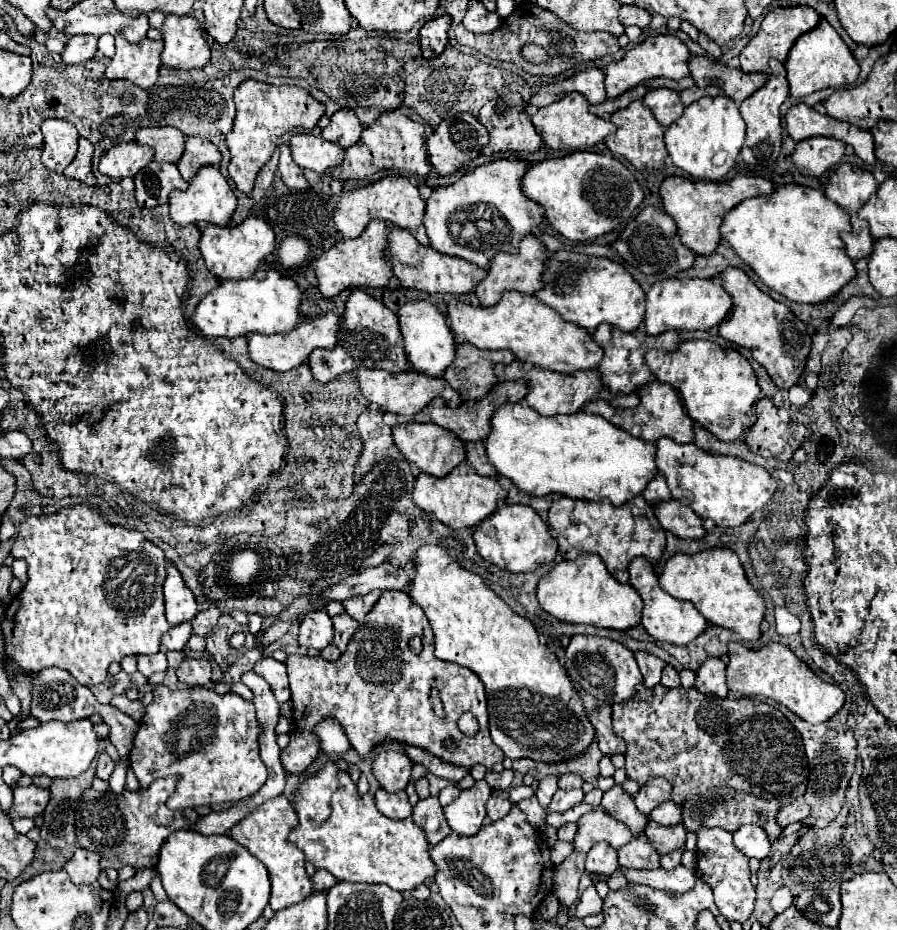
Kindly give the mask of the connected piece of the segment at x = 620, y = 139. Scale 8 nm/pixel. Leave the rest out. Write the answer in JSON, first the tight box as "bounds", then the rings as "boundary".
{"bounds":[605,100,667,170],"boundary":[[[635,100],[627,108],[615,112],[611,116],[611,122],[617,126],[617,132],[605,140],[605,146],[611,150],[615,158],[629,162],[635,170],[663,168],[665,158],[667,158],[665,142],[663,142],[663,128],[657,124],[657,120],[651,116],[649,108],[645,108],[641,100]]]}

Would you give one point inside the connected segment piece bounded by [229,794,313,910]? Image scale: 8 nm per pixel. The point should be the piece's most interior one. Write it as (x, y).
(264, 832)

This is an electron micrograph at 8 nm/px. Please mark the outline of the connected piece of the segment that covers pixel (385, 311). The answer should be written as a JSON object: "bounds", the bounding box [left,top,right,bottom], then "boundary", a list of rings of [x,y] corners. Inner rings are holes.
{"bounds":[309,290,407,382],"boundary":[[[353,290],[351,298],[347,300],[345,314],[341,318],[341,334],[339,334],[337,348],[311,354],[309,366],[311,366],[313,376],[319,382],[335,380],[337,376],[353,372],[361,366],[387,370],[391,374],[403,372],[407,366],[407,356],[405,356],[403,336],[399,332],[397,314],[393,314],[381,300],[371,298],[363,290]],[[317,354],[321,354],[321,356],[317,356]]]}

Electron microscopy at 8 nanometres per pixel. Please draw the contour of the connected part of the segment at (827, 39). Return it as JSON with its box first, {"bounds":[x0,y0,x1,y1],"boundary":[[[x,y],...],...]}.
{"bounds":[785,20,859,98],"boundary":[[[821,20],[817,28],[803,34],[795,42],[795,46],[791,48],[785,60],[785,68],[787,68],[787,80],[791,86],[793,98],[803,98],[803,96],[809,96],[813,92],[819,92],[831,86],[853,84],[859,76],[857,60],[853,58],[845,42],[841,40],[841,36],[835,32],[835,28],[827,20]]]}

